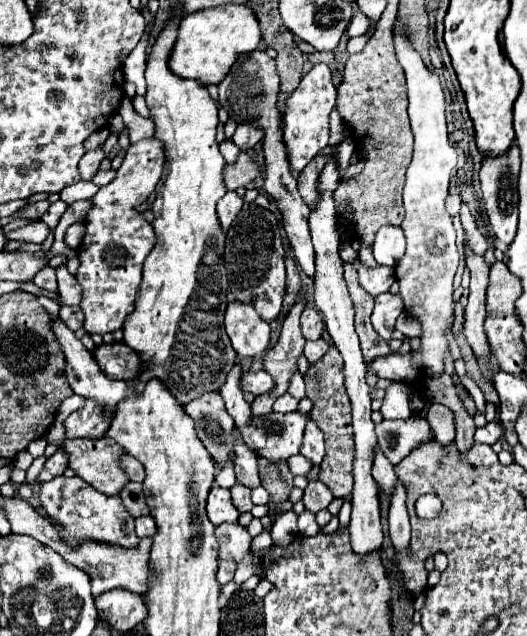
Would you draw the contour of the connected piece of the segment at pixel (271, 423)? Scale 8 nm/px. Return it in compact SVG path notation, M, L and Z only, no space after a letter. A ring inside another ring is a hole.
M235 364L235 370L231 370L231 374L227 374L227 382L221 386L219 392L227 404L227 412L233 416L235 426L241 432L241 438L247 444L247 448L251 448L257 458L267 458L269 462L283 462L283 460L289 460L291 456L299 454L301 444L303 444L303 430L307 424L307 416L301 412L289 412L289 414L271 412L265 418L255 418L251 414L249 402L245 402L243 392L239 390L239 378L241 378L241 366Z

